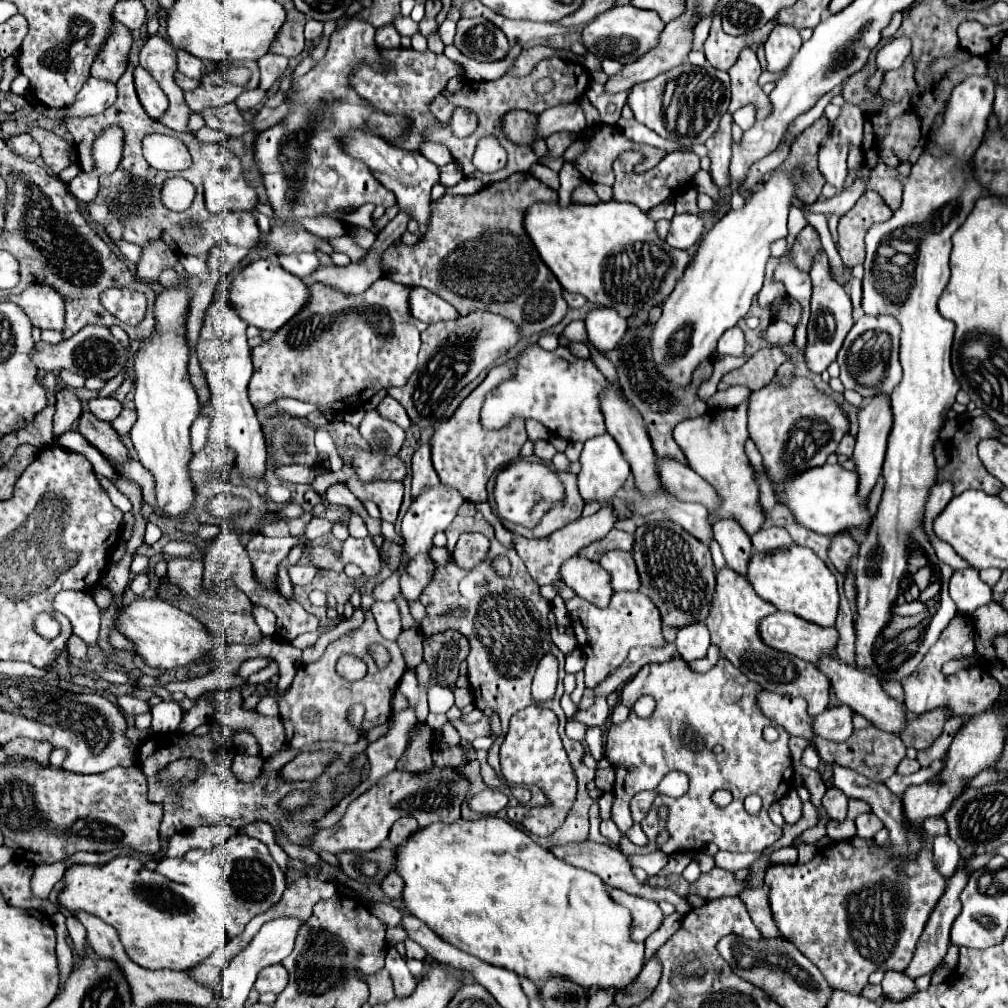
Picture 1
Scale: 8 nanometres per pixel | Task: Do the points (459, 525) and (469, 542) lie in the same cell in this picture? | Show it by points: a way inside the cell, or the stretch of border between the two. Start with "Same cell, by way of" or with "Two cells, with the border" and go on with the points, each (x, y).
Two cells, with the border (452, 553), (454, 547), (456, 546), (456, 543), (458, 542), (459, 536), (462, 533), (480, 532), (491, 540)

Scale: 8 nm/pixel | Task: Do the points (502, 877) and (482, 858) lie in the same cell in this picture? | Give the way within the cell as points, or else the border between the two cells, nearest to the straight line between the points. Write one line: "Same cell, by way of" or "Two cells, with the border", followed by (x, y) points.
Same cell, by way of (497, 884)

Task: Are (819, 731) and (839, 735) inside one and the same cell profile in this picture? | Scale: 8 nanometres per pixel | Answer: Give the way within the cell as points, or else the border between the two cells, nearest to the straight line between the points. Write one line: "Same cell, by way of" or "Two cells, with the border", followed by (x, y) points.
Same cell, by way of (829, 735)

